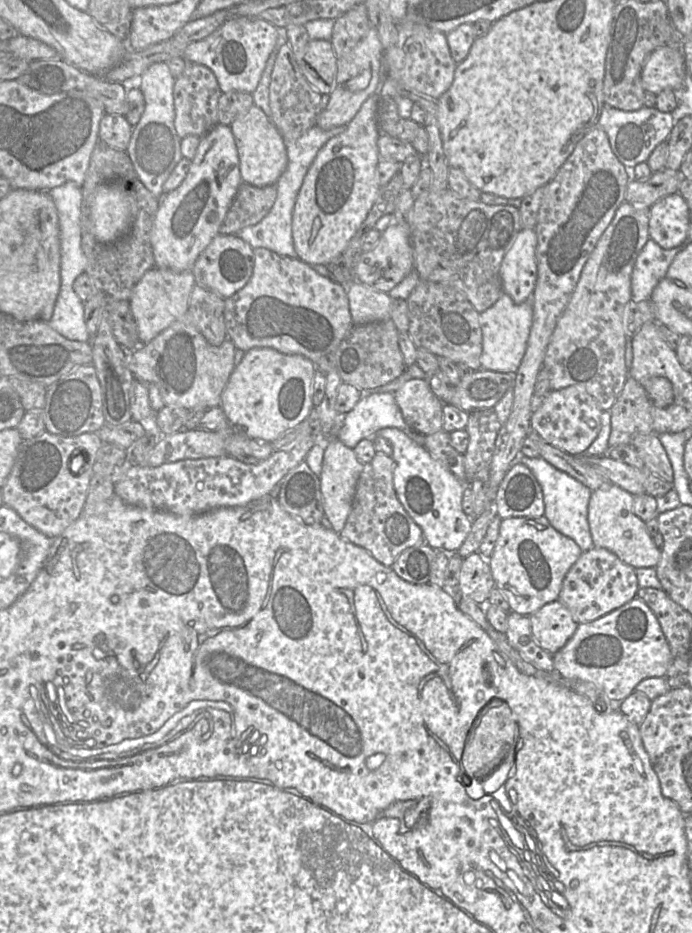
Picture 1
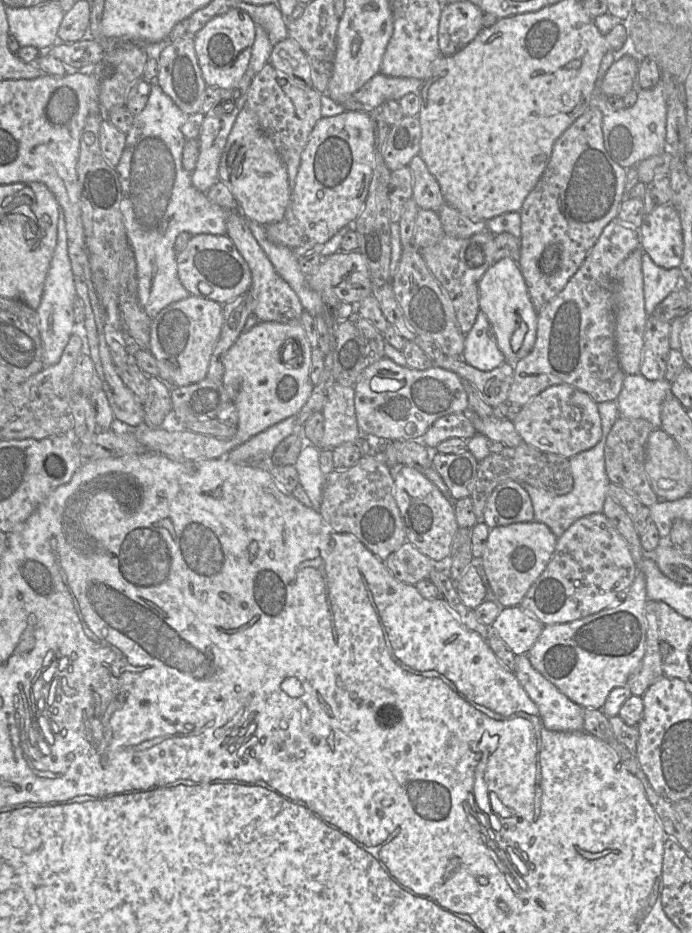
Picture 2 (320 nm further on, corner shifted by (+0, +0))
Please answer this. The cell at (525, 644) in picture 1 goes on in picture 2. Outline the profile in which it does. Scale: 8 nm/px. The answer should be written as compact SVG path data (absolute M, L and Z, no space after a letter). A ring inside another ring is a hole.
M527 654L516 655L514 675L537 707L546 729L562 733L584 733L584 708L571 701L534 669Z

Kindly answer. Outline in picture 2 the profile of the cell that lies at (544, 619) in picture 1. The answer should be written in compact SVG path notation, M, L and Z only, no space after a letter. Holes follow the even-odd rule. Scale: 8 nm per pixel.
M520 606L501 608L490 626L515 655L527 654L540 636L544 624Z

